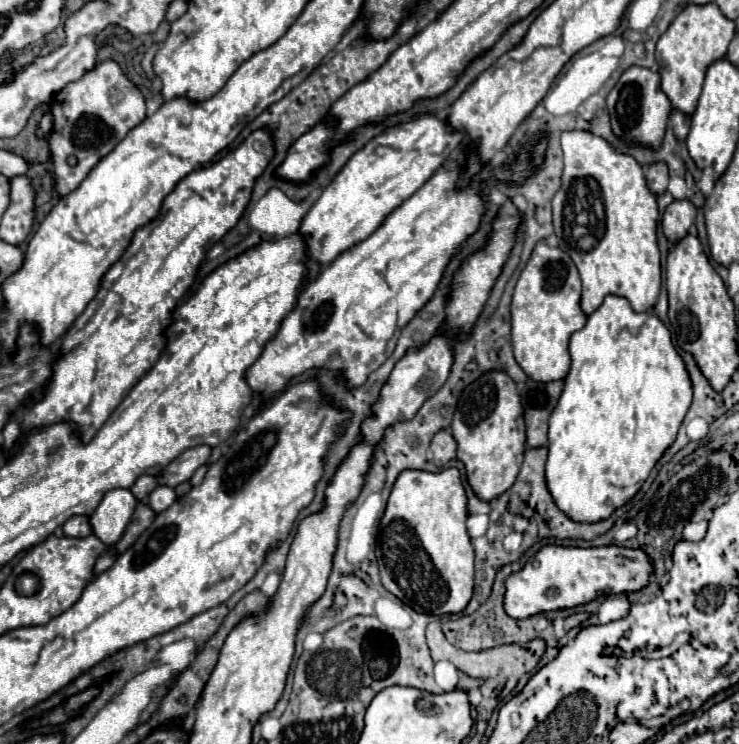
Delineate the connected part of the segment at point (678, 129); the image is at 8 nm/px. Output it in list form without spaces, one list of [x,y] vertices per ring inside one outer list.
[[[674,110],[670,116],[670,126],[672,126],[676,140],[684,140],[688,136],[688,130],[690,130],[690,116]]]

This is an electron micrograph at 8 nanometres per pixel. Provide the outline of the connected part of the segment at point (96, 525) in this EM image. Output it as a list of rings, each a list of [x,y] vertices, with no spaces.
[[[128,488],[108,490],[96,510],[90,514],[92,534],[98,536],[106,546],[114,546],[122,538],[124,528],[136,510],[136,504],[138,500]]]

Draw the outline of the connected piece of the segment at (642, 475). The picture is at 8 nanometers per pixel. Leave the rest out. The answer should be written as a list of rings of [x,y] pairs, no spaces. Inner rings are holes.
[[[608,296],[604,300],[604,304],[588,316],[586,326],[580,332],[574,332],[570,338],[570,356],[572,356],[572,368],[566,376],[566,386],[562,390],[558,406],[554,408],[552,416],[550,416],[550,430],[548,430],[548,456],[545,464],[545,478],[548,492],[552,496],[552,500],[556,502],[556,506],[572,520],[576,522],[586,522],[586,524],[594,524],[600,520],[606,520],[612,516],[612,512],[620,506],[624,506],[630,498],[636,496],[636,492],[642,488],[642,484],[646,482],[646,478],[650,476],[652,468],[656,466],[656,462],[662,458],[662,454],[674,444],[678,428],[690,408],[692,402],[692,388],[690,388],[690,376],[682,364],[682,358],[678,356],[678,352],[672,346],[672,338],[668,328],[658,320],[658,316],[654,312],[634,312],[628,304],[626,298],[620,296]]]

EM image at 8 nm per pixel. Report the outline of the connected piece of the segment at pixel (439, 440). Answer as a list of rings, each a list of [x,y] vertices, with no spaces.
[[[442,430],[442,432],[438,432],[438,436],[434,436],[434,440],[430,444],[430,452],[432,452],[432,462],[442,468],[450,460],[456,458],[456,440],[452,438],[452,434],[448,430]]]

